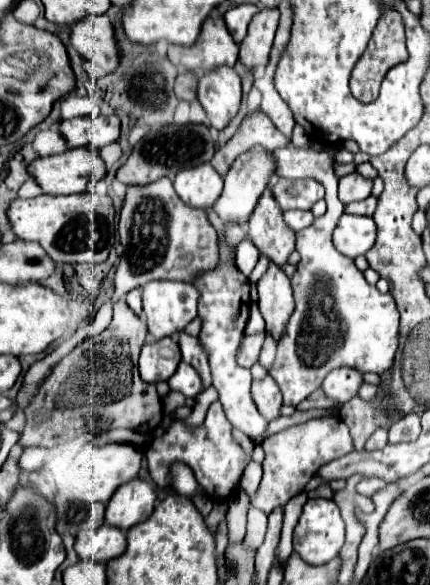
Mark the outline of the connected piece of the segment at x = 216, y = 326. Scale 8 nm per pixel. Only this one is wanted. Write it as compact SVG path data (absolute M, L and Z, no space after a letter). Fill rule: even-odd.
M217 263L211 271L197 275L191 285L199 291L199 319L201 333L199 343L207 353L213 387L219 391L219 401L223 411L231 423L231 427L245 433L251 441L261 437L267 429L267 419L259 415L253 399L251 399L251 373L237 365L235 353L237 345L243 337L245 323L249 319L249 279L239 271L235 263Z

